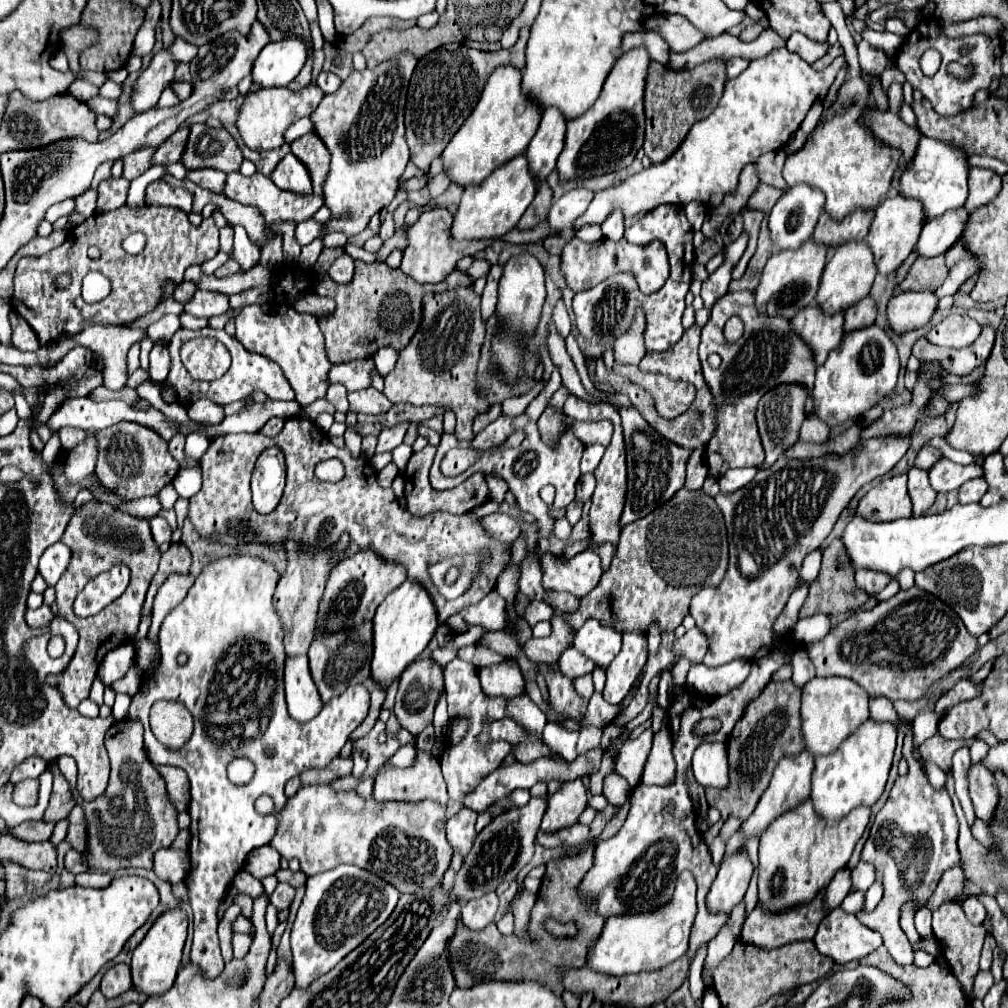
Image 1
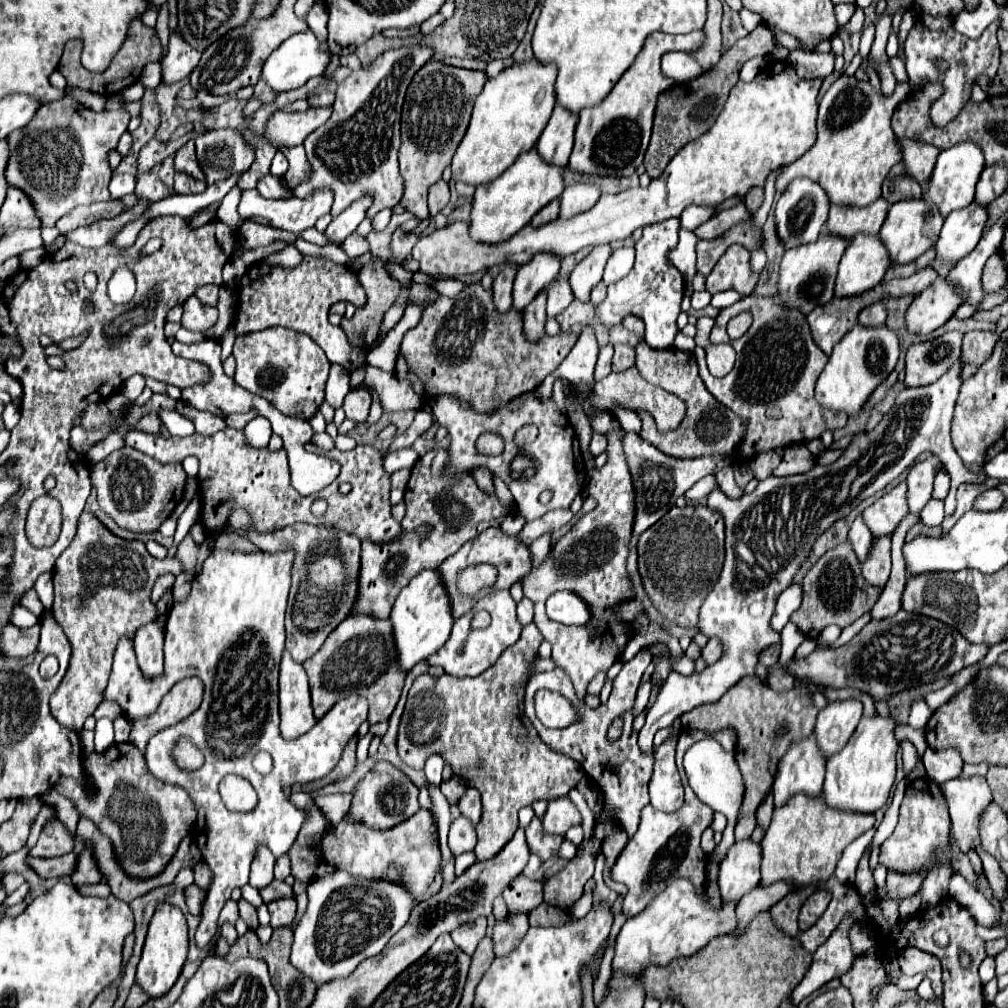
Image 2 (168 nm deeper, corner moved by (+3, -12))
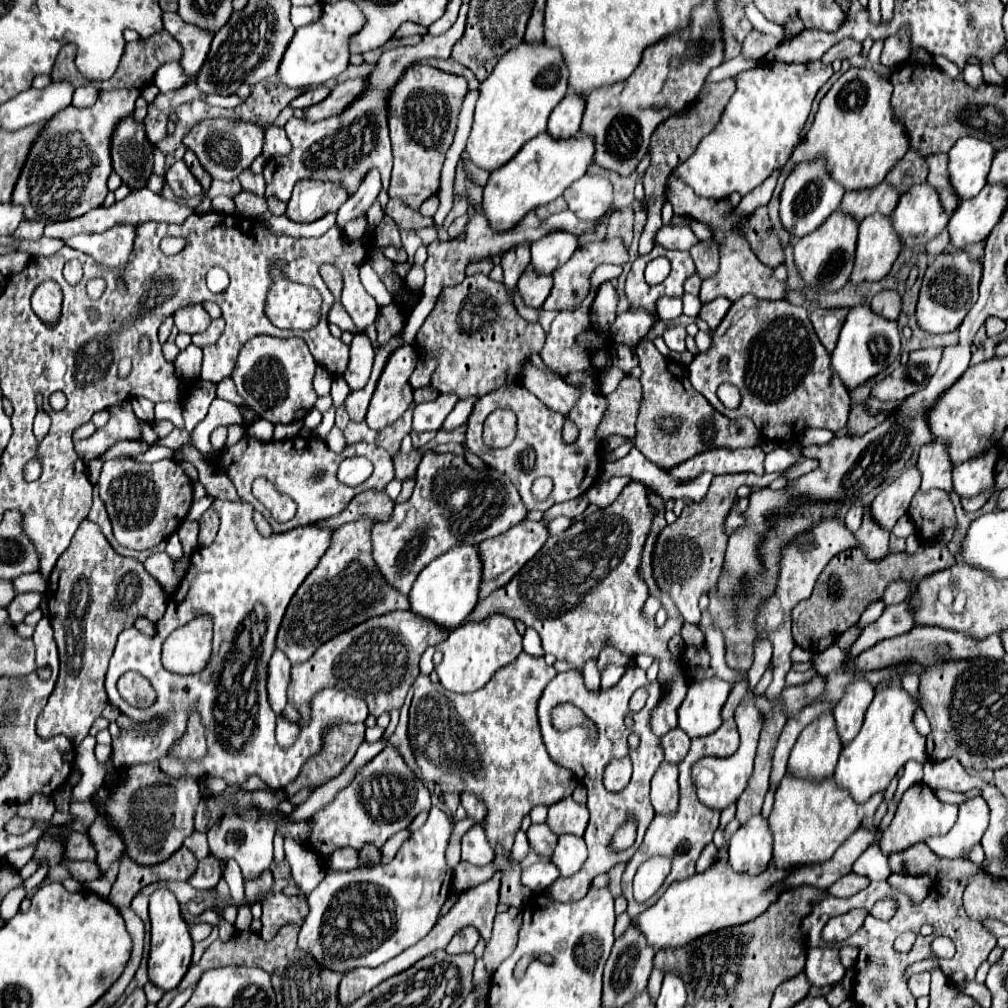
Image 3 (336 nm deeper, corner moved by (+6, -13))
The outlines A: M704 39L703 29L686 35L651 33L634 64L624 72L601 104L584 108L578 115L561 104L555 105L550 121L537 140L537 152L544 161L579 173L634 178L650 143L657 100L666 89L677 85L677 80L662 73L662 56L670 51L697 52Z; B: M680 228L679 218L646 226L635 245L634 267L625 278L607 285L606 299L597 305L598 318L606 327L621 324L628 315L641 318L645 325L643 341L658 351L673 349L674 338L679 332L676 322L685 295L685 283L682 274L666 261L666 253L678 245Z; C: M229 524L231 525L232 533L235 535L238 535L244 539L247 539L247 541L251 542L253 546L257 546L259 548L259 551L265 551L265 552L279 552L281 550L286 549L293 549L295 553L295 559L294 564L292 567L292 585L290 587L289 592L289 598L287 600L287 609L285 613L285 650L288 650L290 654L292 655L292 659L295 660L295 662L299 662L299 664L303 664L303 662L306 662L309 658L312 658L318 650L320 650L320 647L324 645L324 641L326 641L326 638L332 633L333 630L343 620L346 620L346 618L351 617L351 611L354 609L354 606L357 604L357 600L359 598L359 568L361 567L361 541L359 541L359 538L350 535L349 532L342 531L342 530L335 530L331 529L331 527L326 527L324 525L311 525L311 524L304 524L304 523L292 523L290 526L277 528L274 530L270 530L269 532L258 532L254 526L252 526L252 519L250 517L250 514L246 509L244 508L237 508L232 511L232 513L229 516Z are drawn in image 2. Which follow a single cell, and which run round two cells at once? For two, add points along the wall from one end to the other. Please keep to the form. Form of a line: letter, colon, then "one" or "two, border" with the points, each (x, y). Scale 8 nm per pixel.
A: two, border (578, 115), (574, 130), (574, 141), (566, 167)
B: one
C: one

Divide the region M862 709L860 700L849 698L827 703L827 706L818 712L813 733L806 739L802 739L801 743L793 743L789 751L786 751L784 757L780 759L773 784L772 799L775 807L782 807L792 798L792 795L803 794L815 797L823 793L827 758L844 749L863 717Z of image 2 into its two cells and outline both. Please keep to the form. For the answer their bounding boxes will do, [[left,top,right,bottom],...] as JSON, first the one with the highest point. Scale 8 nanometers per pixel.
[[813,698,863,759],[773,733,827,807]]

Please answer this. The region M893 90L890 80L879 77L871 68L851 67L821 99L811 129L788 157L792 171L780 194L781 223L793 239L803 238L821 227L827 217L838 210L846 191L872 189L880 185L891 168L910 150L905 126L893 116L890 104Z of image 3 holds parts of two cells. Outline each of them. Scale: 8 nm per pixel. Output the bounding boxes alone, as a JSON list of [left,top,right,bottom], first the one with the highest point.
[[788,67,910,191],[780,160,846,239]]

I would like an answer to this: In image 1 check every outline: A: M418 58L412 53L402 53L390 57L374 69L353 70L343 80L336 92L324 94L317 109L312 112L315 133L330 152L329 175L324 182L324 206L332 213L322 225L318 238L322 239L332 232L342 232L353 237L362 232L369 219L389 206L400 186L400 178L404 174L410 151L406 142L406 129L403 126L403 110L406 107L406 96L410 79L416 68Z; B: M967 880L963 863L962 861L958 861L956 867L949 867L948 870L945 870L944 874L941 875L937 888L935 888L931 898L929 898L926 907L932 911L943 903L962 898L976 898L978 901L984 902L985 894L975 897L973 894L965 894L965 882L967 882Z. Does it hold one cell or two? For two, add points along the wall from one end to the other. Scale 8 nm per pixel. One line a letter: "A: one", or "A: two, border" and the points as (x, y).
A: one
B: one

